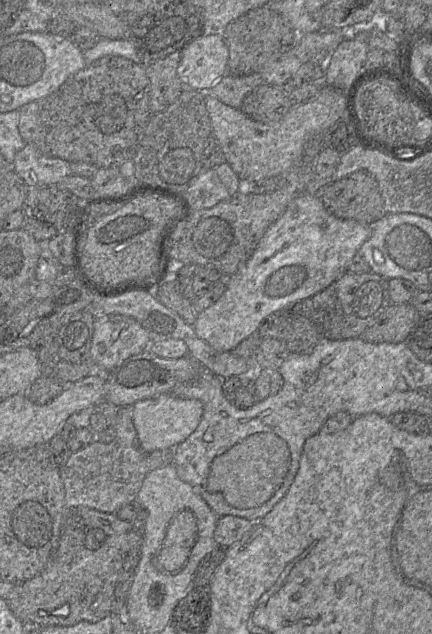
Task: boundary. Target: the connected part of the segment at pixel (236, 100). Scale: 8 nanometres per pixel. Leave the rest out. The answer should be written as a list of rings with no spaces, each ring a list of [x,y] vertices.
[[[260,73],[245,76],[225,75],[207,93],[232,108],[240,109],[244,98],[262,84],[264,81]]]

